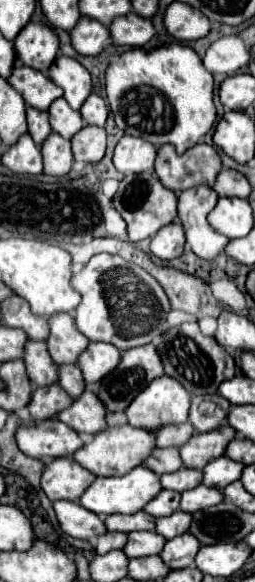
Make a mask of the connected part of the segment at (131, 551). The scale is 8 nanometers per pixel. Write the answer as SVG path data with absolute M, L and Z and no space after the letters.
M131 532L123 552L129 558L143 558L149 554L159 554L163 546L165 546L165 538L157 532Z

